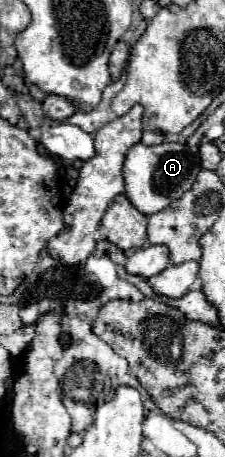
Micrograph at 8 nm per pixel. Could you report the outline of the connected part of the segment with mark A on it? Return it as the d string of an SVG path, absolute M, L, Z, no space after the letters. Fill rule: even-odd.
M139 142L127 152L123 164L125 196L137 210L151 216L167 208L173 200L181 198L181 194L189 190L189 186L193 186L199 172L201 172L201 160L197 154L191 154L187 144L163 142L159 146L145 146L143 142Z

